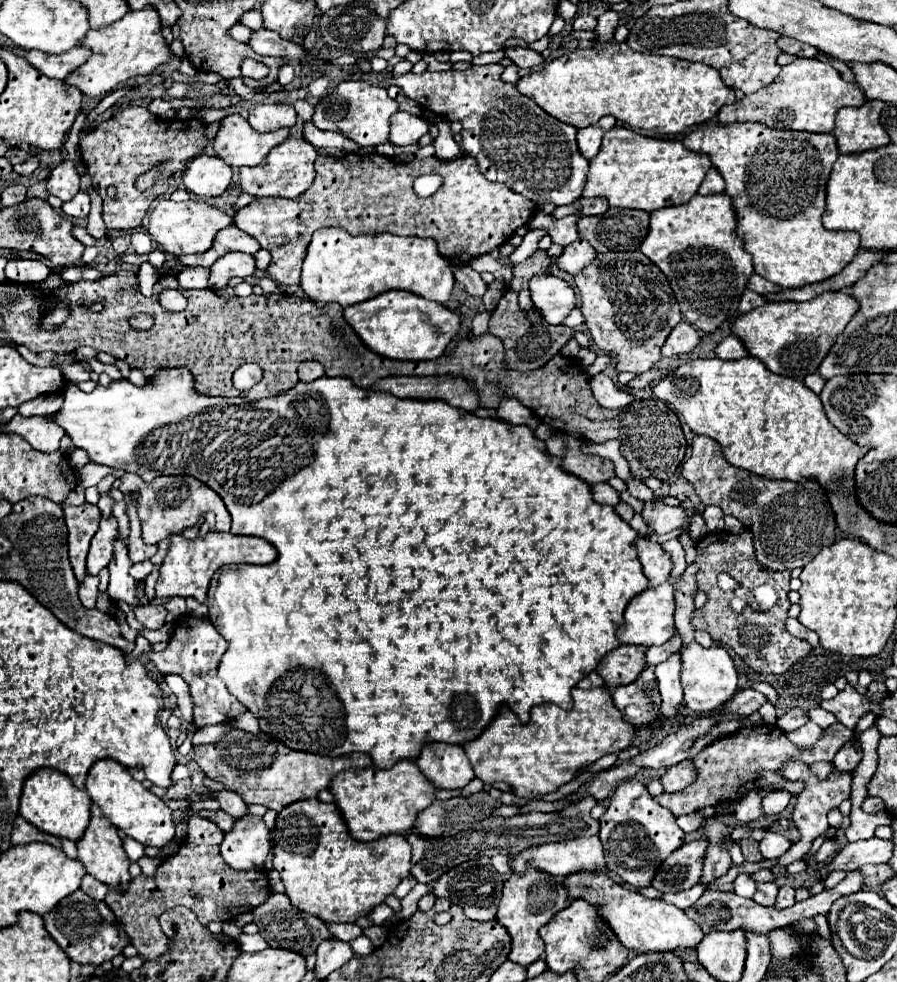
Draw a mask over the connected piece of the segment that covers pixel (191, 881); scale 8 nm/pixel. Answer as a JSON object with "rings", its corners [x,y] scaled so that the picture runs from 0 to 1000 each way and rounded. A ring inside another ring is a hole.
{"rings":[[[222,830],[211,834],[211,848],[200,860],[200,869],[186,873],[173,887],[171,893],[155,891],[146,895],[142,907],[122,905],[117,920],[124,924],[133,940],[139,944],[146,960],[155,968],[159,979],[173,979],[182,975],[191,958],[177,944],[177,932],[191,924],[204,922],[211,924],[222,940],[231,942],[235,938],[260,938],[264,932],[284,926],[300,911],[300,899],[295,887],[258,887],[244,869],[244,860],[249,856],[249,846],[240,842],[233,834]],[[215,909],[220,913],[215,913]]]}

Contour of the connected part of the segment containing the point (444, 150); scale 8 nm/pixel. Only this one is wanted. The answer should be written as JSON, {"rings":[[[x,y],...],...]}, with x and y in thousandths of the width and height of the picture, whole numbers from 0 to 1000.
{"rings":[[[492,121],[487,125],[489,129],[489,137],[483,142],[483,150],[485,150],[485,160],[492,162],[492,164],[503,164],[507,160],[512,160],[514,152],[512,148],[507,146],[505,142],[505,135],[503,135],[503,125],[498,121]]]}

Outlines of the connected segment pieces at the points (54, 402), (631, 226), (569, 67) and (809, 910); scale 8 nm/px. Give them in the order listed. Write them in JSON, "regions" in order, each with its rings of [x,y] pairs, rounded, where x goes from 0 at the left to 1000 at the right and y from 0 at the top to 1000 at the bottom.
{"regions":[[[[70,400],[66,402],[48,402],[37,408],[30,408],[21,414],[21,421],[26,425],[37,425],[37,423],[59,423],[68,416],[70,412]]],[[[681,211],[666,221],[648,221],[645,237],[666,258],[710,256],[724,237],[724,217]]],[[[686,42],[677,44],[672,50],[645,50],[623,60],[608,62],[601,70],[592,72],[588,78],[581,78],[574,91],[581,97],[594,101],[605,113],[610,113],[619,121],[630,123],[643,131],[666,125],[672,117],[683,117],[692,125],[719,133],[730,133],[735,137],[761,135],[777,125],[795,121],[806,107],[819,105],[817,91],[813,91],[804,82],[802,72],[797,72],[795,68],[788,68],[786,64],[766,64],[759,60],[703,52],[699,44],[686,44]]],[[[946,887],[944,893],[931,901],[929,905],[918,905],[915,909],[911,911],[904,911],[902,915],[897,918],[891,918],[886,920],[884,924],[877,924],[877,926],[864,926],[864,924],[851,924],[846,920],[839,920],[837,915],[831,915],[831,913],[824,913],[822,909],[806,909],[806,907],[786,907],[777,920],[768,926],[764,926],[764,930],[779,940],[781,948],[784,950],[790,950],[790,948],[817,948],[817,946],[831,946],[835,950],[855,950],[860,946],[866,946],[866,944],[877,944],[882,942],[884,938],[891,938],[891,936],[902,936],[911,930],[918,930],[922,932],[922,928],[926,926],[926,920],[931,915],[935,915],[938,911],[946,911],[946,909],[953,909],[958,905],[962,905],[964,901],[964,895],[960,891],[960,887]]]]}

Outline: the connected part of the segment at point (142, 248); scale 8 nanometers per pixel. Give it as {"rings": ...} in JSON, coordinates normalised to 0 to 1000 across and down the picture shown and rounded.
{"rings":[[[151,235],[146,239],[146,254],[151,258],[168,258],[171,256],[171,252],[168,252],[168,239],[159,237],[159,235]]]}

